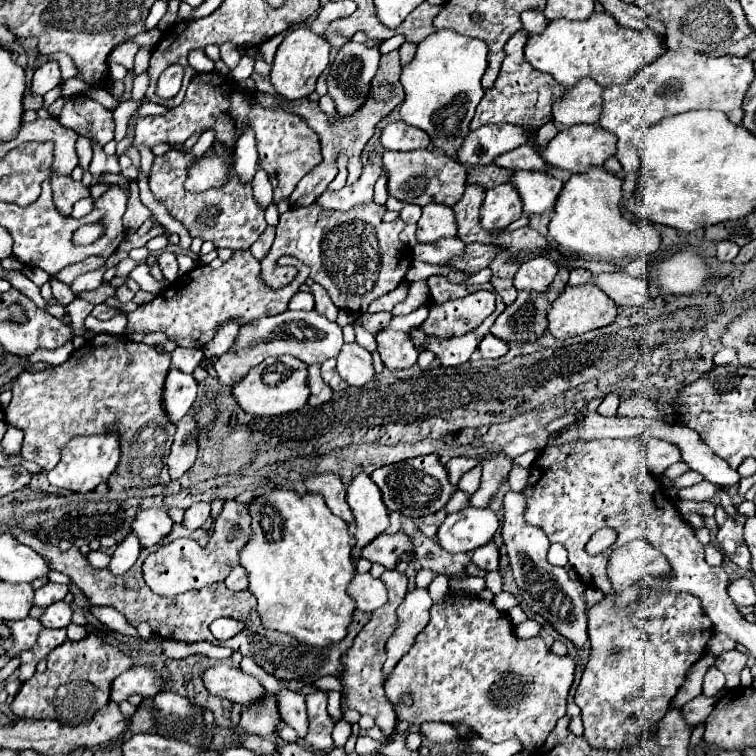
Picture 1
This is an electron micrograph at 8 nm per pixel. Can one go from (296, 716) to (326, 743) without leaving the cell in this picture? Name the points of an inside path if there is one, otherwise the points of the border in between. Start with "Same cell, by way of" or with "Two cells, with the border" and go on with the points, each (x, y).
Two cells, with the border (302, 742), (307, 737), (309, 731), (309, 717), (307, 714), (305, 696)

